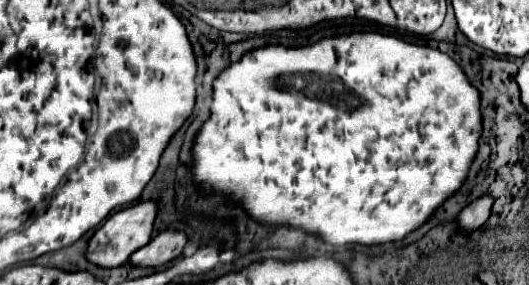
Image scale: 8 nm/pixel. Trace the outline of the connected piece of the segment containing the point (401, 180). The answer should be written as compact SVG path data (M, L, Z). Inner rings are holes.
M360 32L350 36L322 38L320 42L306 48L264 46L244 54L240 62L230 64L214 80L214 102L210 106L210 118L202 124L192 150L196 158L194 178L206 190L226 192L234 196L234 200L238 200L258 222L298 226L306 232L320 234L322 240L326 240L336 248L346 244L372 246L372 244L382 244L386 240L402 240L408 232L422 226L428 220L428 216L462 186L462 180L466 178L470 162L474 160L478 150L480 132L482 132L482 124L480 124L478 90L468 82L460 66L450 56L438 50L432 50L426 46L414 46L396 36L386 36L378 32Z

